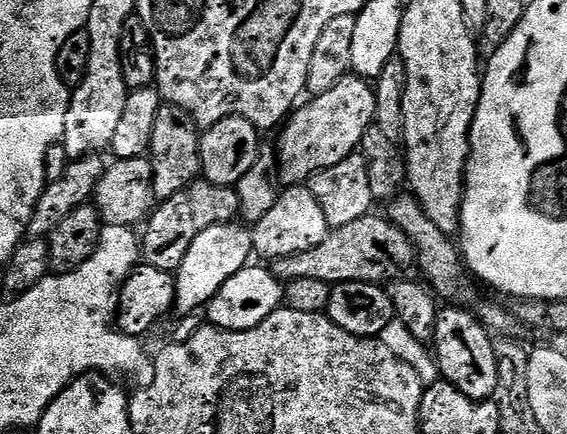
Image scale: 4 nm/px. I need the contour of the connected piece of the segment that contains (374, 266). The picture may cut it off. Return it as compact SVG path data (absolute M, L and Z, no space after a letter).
M369 212L350 224L329 229L326 240L318 248L298 252L294 256L271 259L272 275L282 284L290 280L326 280L337 282L375 282L387 284L415 279L418 274L418 255L414 244L387 217Z

